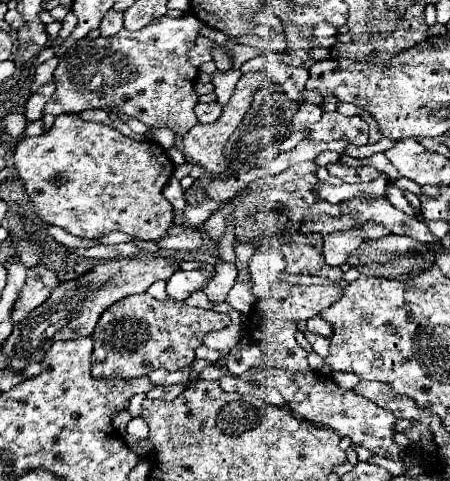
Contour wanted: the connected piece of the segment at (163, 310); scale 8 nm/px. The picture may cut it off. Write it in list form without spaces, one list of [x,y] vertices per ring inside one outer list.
[[[150,293],[124,297],[100,315],[96,333],[92,333],[92,377],[134,379],[160,367],[166,371],[190,367],[194,361],[194,349],[202,345],[204,335],[228,325],[230,315],[190,307],[172,297],[164,301],[154,299]]]

